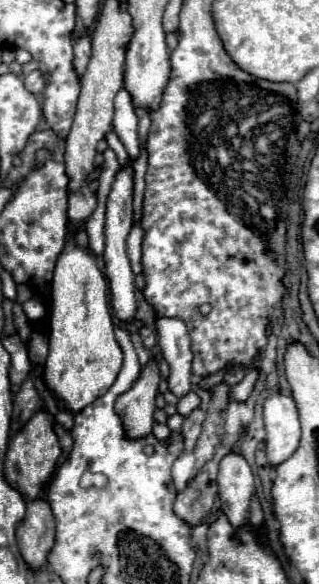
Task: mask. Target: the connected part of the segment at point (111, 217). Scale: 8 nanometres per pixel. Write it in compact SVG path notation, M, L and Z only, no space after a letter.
M128 159L128 165L122 167L116 173L116 179L112 183L110 195L108 195L108 209L106 209L106 227L104 227L104 237L106 237L106 247L104 247L104 261L106 261L106 277L110 283L112 291L112 305L114 313L122 321L130 321L136 311L136 301L134 301L134 273L130 269L130 261L126 257L126 237L132 229L134 223L134 211L132 211L132 185L134 185L134 171L132 171L132 159Z

